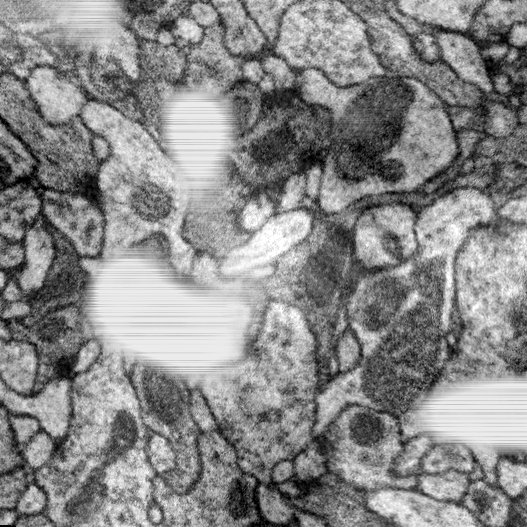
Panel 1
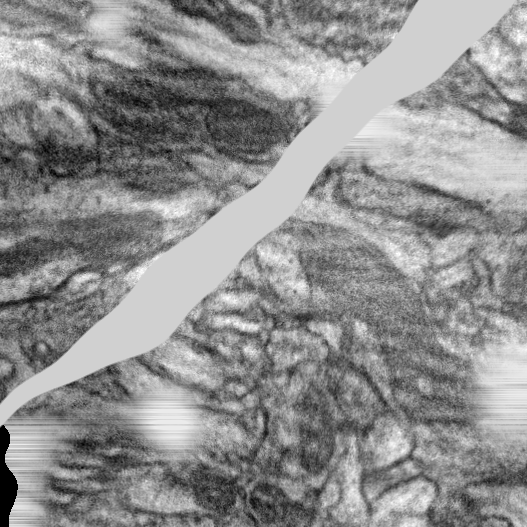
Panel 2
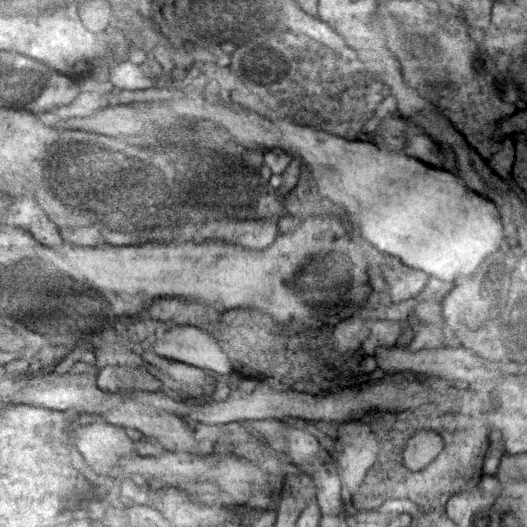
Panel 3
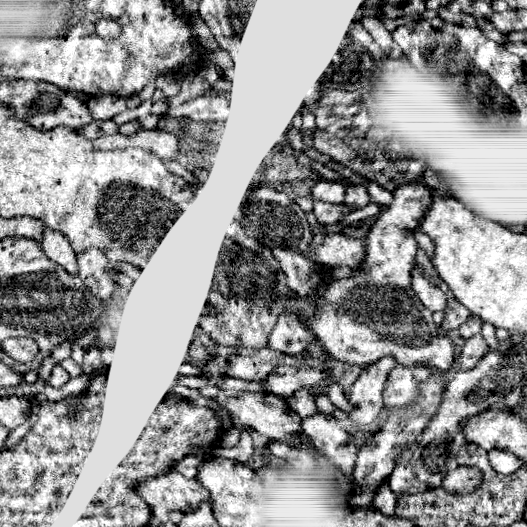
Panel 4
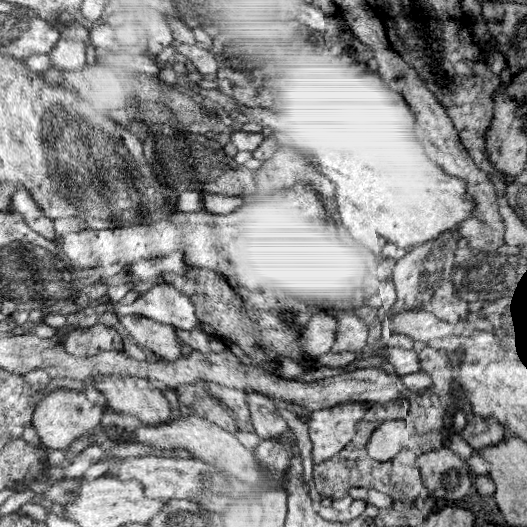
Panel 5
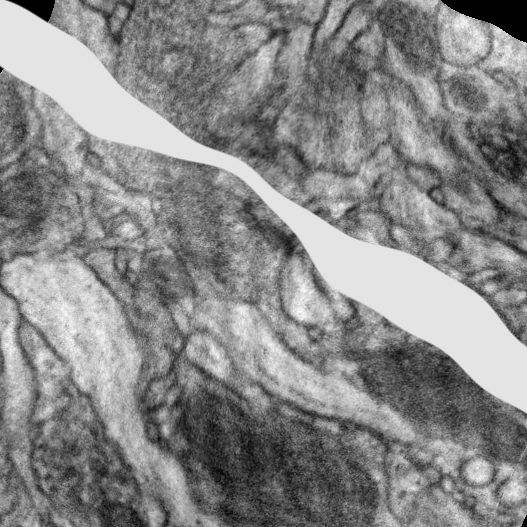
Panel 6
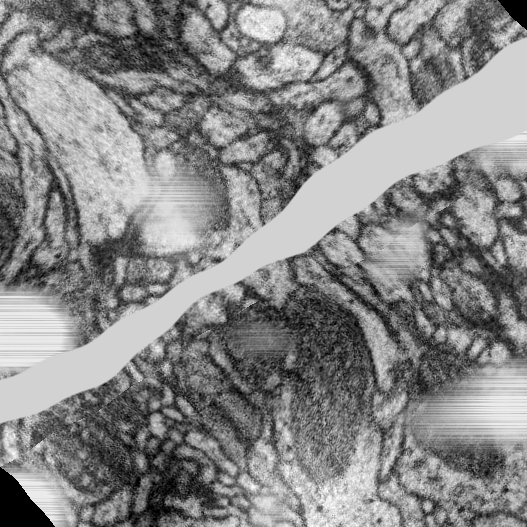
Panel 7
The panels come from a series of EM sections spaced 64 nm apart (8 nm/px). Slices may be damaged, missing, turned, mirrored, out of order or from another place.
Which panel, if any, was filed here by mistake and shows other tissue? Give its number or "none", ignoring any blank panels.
1

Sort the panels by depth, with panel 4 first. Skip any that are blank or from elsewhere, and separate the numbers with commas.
4, 7, 5, 3, 6, 2

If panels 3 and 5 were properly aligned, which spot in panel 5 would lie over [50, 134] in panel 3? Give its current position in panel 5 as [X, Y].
[33, 86]

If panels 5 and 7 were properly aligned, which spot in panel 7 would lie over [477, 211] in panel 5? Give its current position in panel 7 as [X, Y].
[13, 61]

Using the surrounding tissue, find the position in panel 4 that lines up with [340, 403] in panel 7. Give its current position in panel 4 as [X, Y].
[125, 224]

